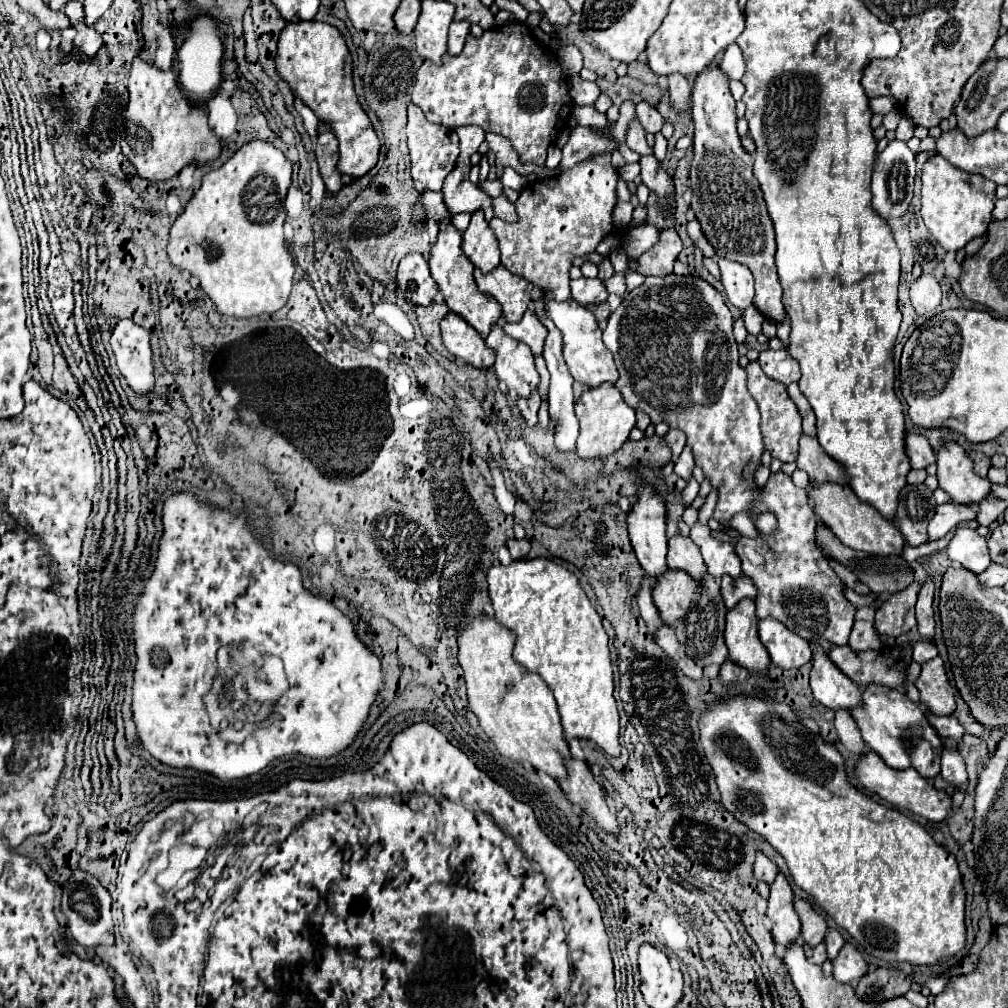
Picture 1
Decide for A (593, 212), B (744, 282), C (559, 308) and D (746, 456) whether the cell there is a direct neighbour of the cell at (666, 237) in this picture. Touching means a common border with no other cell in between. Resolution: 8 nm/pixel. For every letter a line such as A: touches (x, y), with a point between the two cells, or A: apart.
A: apart
B: apart
C: apart
D: touches (658, 275)

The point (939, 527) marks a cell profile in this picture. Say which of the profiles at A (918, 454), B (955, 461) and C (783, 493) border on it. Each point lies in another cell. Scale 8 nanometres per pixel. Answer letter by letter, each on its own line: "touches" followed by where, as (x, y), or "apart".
A: apart
B: touches (962, 503)
C: apart

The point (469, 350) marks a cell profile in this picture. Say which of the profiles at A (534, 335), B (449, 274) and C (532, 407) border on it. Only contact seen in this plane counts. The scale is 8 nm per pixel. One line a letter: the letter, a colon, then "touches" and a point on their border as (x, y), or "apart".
A: apart
B: touches (467, 323)
C: apart

